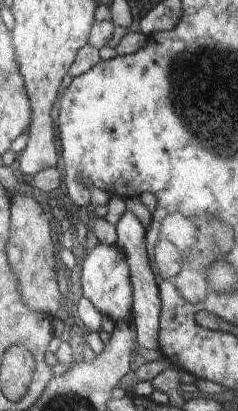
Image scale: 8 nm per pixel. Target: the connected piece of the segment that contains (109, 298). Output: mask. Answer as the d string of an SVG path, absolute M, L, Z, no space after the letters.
M97 244L87 253L81 264L83 295L91 300L101 315L109 318L113 324L127 322L132 316L132 298L131 276L125 254L117 246L107 246L107 244Z

